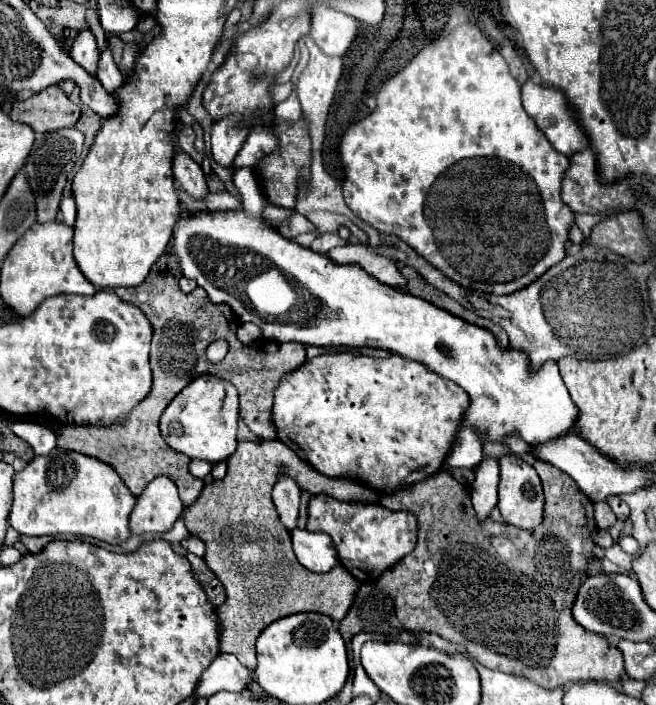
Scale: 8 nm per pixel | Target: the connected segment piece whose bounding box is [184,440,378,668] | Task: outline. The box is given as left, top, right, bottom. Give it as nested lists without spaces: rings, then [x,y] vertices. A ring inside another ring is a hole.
[[[242,440],[226,464],[228,472],[224,480],[214,480],[210,486],[204,486],[200,498],[184,510],[184,522],[190,534],[204,540],[204,560],[226,590],[226,602],[218,608],[220,626],[224,626],[220,648],[222,652],[234,654],[244,666],[254,668],[254,644],[266,626],[298,612],[320,612],[340,622],[360,586],[358,580],[340,566],[326,574],[312,574],[300,566],[292,550],[290,532],[282,526],[272,502],[272,488],[278,476],[284,472],[296,480],[300,490],[308,490],[310,494],[324,492],[346,502],[378,504],[378,494],[372,494],[370,488],[352,480],[318,474],[280,440]]]

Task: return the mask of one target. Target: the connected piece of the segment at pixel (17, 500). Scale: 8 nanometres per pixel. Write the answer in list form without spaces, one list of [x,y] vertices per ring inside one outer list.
[[[56,448],[50,456],[36,456],[24,470],[14,474],[8,522],[22,536],[90,536],[118,546],[130,536],[128,518],[134,504],[136,496],[132,496],[112,466]]]

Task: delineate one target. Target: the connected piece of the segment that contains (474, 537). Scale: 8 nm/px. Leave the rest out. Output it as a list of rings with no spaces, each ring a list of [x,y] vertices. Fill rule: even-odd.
[[[536,460],[534,468],[542,478],[546,496],[544,522],[534,530],[498,524],[492,518],[480,522],[470,504],[470,492],[446,472],[430,476],[428,480],[396,494],[382,496],[380,504],[384,508],[416,514],[418,544],[394,568],[382,574],[378,586],[392,594],[396,616],[406,630],[434,632],[444,640],[466,648],[470,658],[486,668],[524,676],[542,688],[558,688],[568,682],[618,682],[626,672],[622,652],[602,636],[584,630],[580,624],[574,624],[570,612],[578,584],[586,580],[584,570],[594,548],[594,504],[586,494],[580,492],[576,482],[572,482],[572,478],[556,466]],[[492,536],[504,536],[514,542],[520,556],[512,562],[506,562],[502,568],[496,568],[496,550],[490,544]]]

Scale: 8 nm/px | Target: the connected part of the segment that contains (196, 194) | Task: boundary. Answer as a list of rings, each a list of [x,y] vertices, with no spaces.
[[[176,150],[174,154],[174,164],[172,164],[174,176],[180,182],[180,186],[196,200],[204,200],[208,194],[208,186],[206,186],[206,178],[204,172],[200,168],[200,164],[196,164],[186,152]]]

